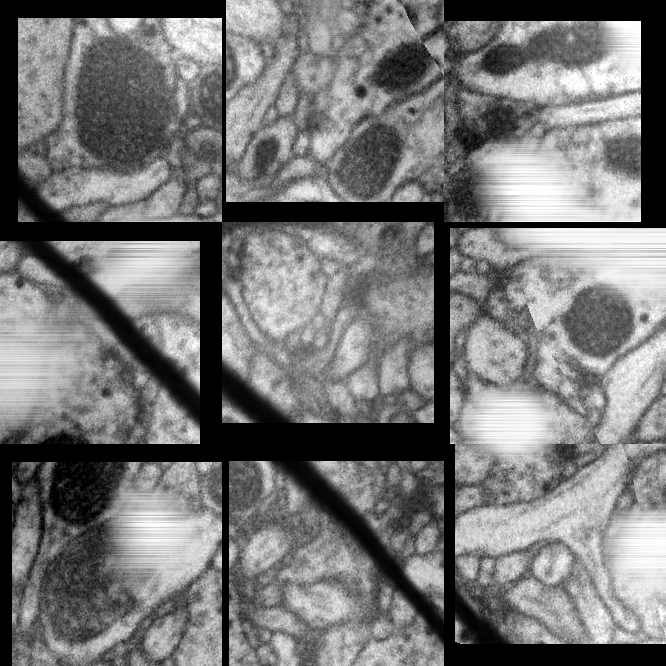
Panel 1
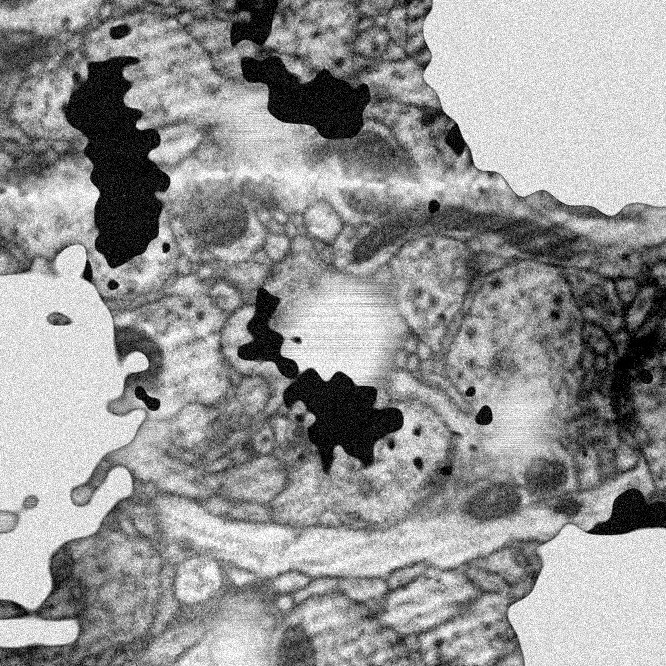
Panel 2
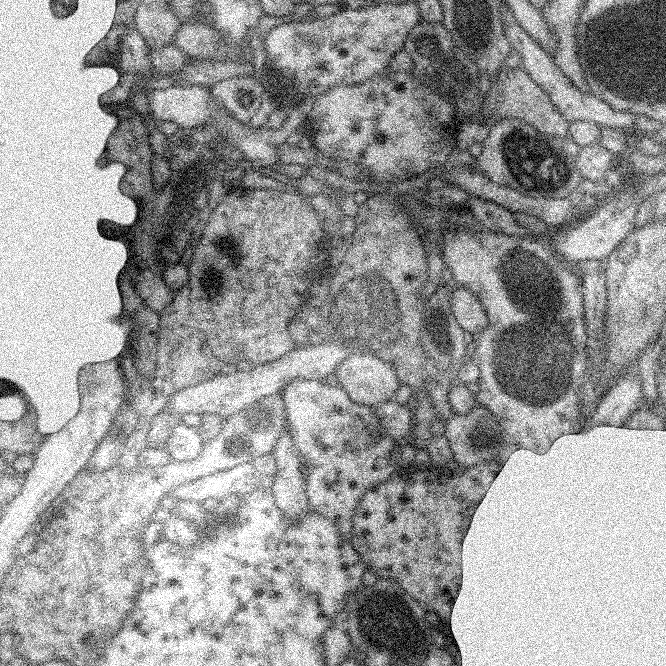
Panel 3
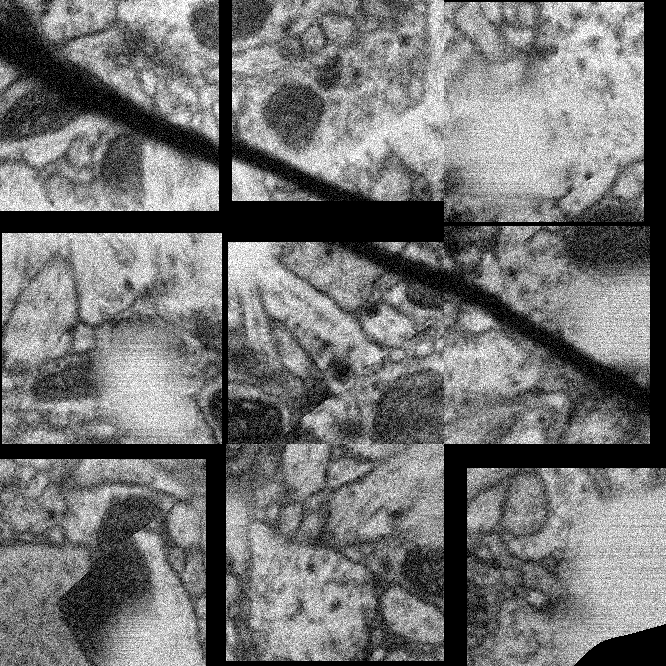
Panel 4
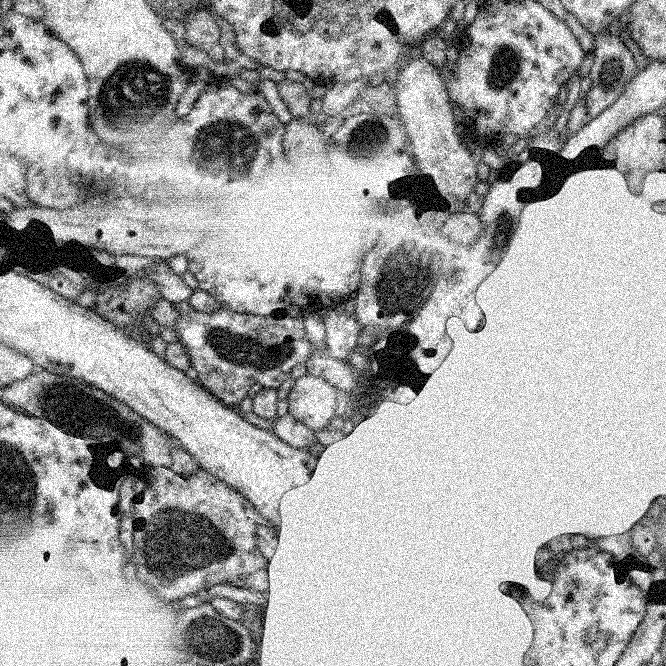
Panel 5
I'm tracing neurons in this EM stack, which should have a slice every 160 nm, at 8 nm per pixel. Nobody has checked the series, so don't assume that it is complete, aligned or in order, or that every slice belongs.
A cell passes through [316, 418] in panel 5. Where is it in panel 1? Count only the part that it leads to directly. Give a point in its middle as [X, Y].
[499, 357]

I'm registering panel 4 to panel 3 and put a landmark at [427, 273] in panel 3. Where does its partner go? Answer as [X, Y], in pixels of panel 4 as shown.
[354, 297]

